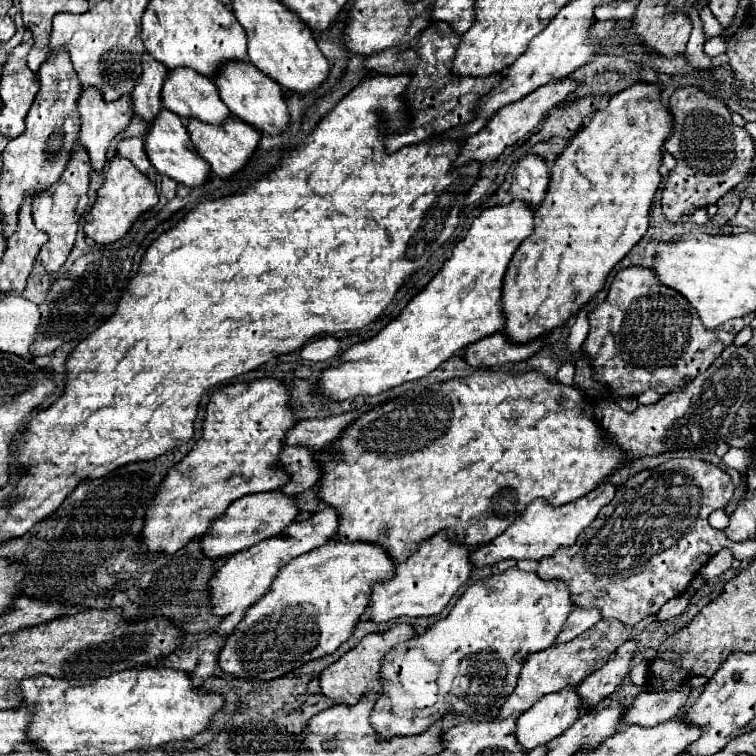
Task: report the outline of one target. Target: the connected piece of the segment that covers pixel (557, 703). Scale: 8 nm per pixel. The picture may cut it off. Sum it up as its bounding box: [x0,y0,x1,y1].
[516,689,582,751]

